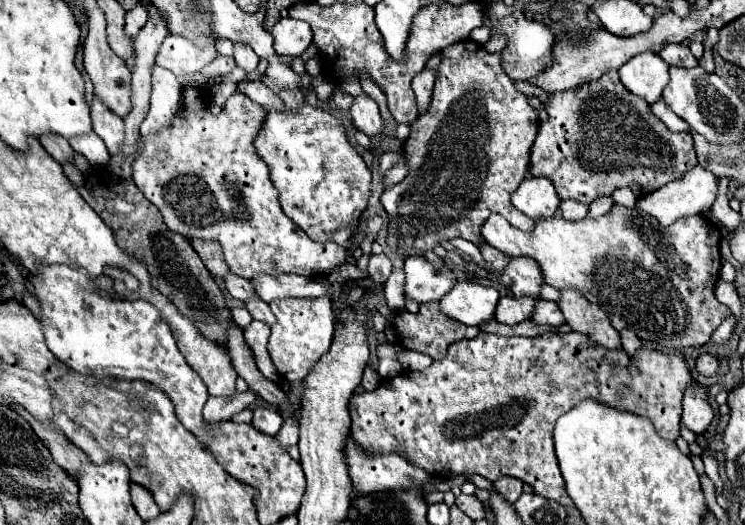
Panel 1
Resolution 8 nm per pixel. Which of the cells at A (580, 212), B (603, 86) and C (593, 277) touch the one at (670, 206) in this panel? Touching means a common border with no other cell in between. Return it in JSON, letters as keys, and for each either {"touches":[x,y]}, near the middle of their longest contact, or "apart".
{"A":"apart","B":{"touches":[669,182]},"C":{"touches":[659,222]}}

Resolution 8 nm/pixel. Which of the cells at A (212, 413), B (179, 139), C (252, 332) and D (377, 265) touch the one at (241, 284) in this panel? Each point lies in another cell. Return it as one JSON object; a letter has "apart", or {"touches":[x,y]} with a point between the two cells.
{"A":"apart","B":{"touches":[241,276]},"C":"apart","D":"apart"}

